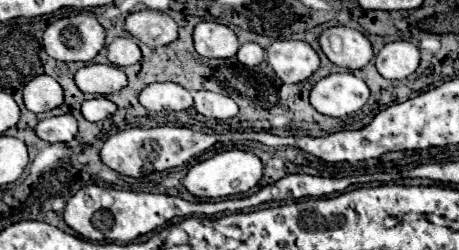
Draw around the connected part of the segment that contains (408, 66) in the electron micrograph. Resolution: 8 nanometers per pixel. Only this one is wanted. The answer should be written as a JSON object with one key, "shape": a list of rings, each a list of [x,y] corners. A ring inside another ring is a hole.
{"shape":[[[390,42],[376,56],[378,72],[388,80],[408,78],[420,64],[420,52],[410,42]]]}

